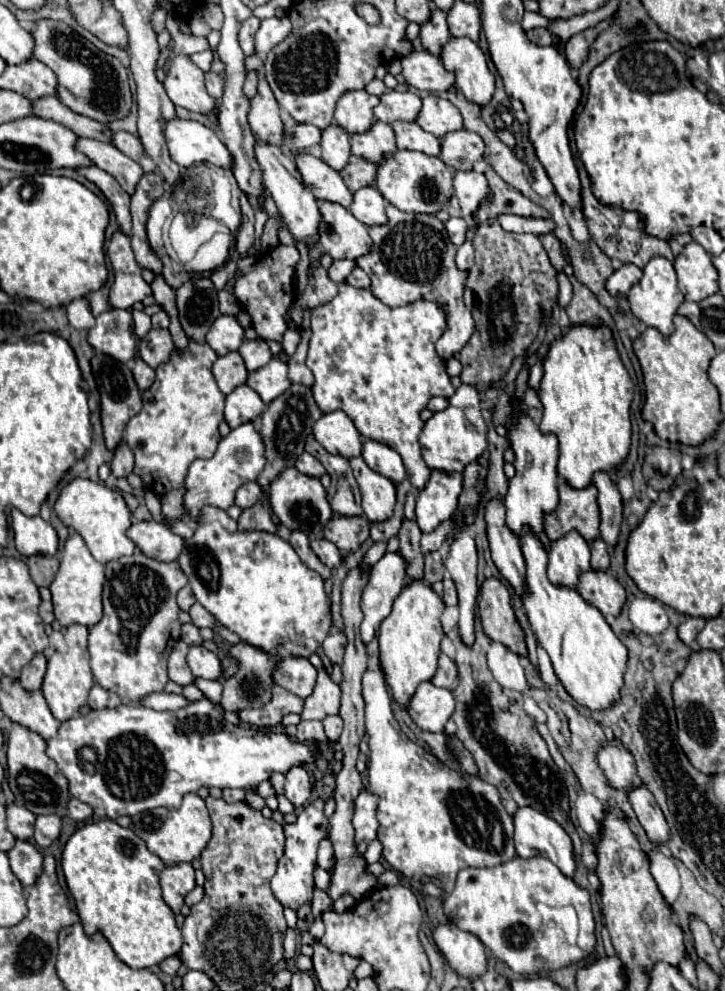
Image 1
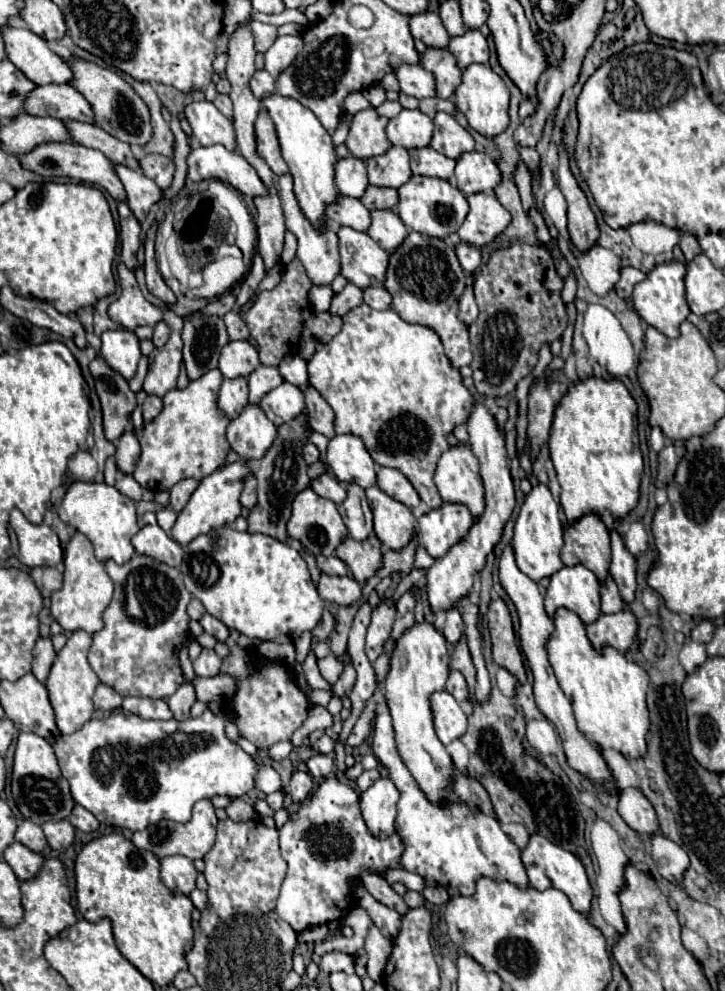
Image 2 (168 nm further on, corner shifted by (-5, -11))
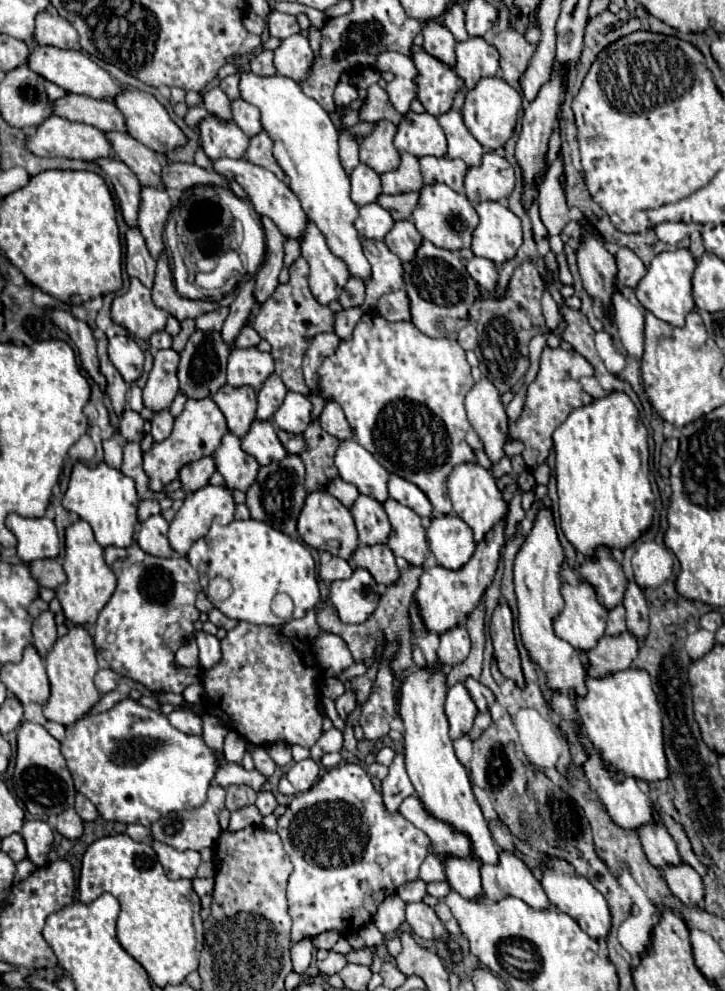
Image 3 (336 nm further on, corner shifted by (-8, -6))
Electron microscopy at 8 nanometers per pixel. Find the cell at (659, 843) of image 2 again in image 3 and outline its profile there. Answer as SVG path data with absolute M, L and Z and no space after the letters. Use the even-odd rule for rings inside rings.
M689 864L667 866L663 870L663 878L673 896L677 896L687 908L701 906L705 898L705 886L701 882L701 876Z

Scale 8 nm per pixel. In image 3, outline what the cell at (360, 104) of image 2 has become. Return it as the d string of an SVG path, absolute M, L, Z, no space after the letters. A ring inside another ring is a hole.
M337 84L335 88L335 104L337 106L347 106L353 100L357 100L357 88L353 84Z

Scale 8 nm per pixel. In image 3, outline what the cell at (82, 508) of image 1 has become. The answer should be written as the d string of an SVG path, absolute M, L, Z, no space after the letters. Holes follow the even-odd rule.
M77 462L73 466L69 488L63 496L63 506L91 524L95 540L103 548L107 546L127 548L127 544L133 542L135 524L137 524L137 504L139 496L135 492L135 482L129 476L125 476L121 470L111 468L105 462L97 466L87 466L85 462Z

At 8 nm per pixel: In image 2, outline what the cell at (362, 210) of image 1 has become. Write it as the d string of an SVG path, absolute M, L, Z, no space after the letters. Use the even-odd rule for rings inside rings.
M374 209L374 211L370 211L370 217L372 217L372 223L370 223L366 233L384 251L390 253L392 249L396 249L396 245L400 245L400 241L404 241L408 229L394 211L390 211L390 209Z

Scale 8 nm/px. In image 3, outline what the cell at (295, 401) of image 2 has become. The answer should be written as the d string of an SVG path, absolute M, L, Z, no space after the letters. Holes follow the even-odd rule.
M287 392L285 402L279 406L279 412L275 412L273 422L279 430L291 432L291 434L303 434L311 422L311 400L297 392Z

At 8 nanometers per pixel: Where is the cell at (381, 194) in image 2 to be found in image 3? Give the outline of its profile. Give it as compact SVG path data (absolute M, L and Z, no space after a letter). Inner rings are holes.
M407 192L403 196L381 194L377 204L383 206L389 214L393 214L393 220L409 220L411 212L415 210L417 200L419 200L419 192Z

